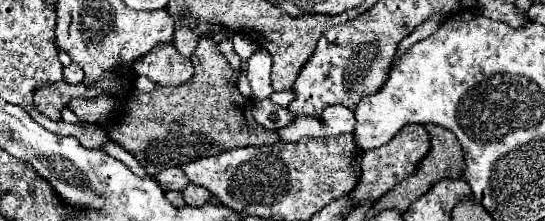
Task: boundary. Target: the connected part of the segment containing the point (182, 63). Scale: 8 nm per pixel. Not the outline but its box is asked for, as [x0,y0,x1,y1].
[132,42,194,86]

